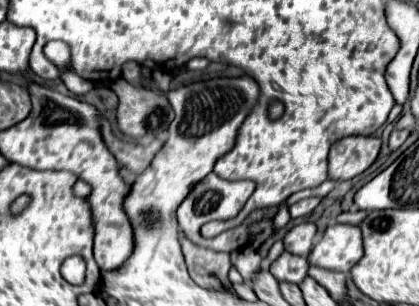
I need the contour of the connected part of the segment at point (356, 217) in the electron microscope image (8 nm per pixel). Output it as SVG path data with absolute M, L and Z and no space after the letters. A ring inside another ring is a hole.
M358 210L358 212L342 212L338 216L338 222L346 222L346 224L360 224L366 218L366 210Z

